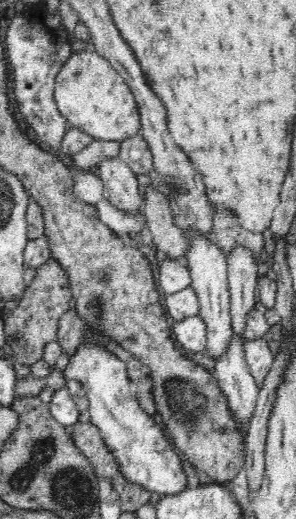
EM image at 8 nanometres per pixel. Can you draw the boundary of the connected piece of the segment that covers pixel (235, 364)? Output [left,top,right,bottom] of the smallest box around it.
[213,333,259,440]

